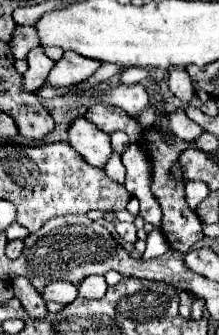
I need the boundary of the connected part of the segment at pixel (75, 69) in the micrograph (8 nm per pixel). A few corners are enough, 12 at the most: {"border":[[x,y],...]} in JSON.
{"border":[[66,51],[44,87],[68,87],[88,79],[100,61]]}

